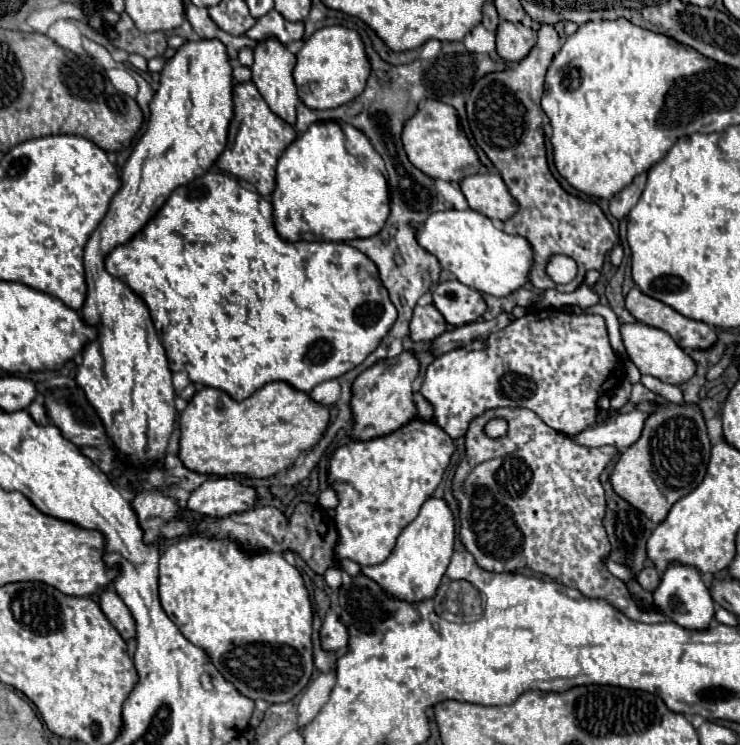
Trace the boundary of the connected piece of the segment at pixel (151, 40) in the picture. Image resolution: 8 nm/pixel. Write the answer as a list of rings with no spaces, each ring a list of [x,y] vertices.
[[[125,11],[119,15],[119,23],[115,25],[115,31],[119,33],[119,37],[111,43],[119,49],[125,49],[127,53],[137,53],[145,59],[153,59],[153,57],[163,57],[167,49],[167,41],[163,33],[139,31]]]

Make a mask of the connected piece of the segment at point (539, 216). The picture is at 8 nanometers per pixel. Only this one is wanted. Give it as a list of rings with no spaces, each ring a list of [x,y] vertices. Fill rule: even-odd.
[[[543,25],[539,29],[539,39],[531,53],[513,69],[481,77],[473,85],[465,107],[475,143],[499,169],[509,193],[519,203],[517,213],[503,221],[503,231],[509,235],[521,235],[531,243],[533,265],[529,271],[529,283],[537,291],[557,287],[565,293],[571,293],[583,283],[585,273],[589,269],[603,267],[605,255],[611,251],[615,243],[615,231],[595,203],[577,199],[563,191],[547,165],[543,131],[545,113],[541,109],[541,95],[547,67],[557,51],[559,37],[555,29],[551,25]],[[555,253],[569,255],[571,259],[575,259],[579,267],[577,277],[567,285],[555,285],[545,273],[547,259]]]

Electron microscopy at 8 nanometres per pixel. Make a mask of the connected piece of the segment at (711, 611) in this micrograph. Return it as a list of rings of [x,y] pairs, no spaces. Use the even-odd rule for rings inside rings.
[[[671,563],[669,569],[661,577],[661,585],[653,593],[655,607],[673,623],[685,629],[709,629],[715,619],[715,607],[709,589],[705,587],[699,571],[695,567]]]

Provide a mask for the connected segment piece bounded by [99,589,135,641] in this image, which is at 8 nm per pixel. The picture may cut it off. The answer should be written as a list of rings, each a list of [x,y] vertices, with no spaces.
[[[103,589],[99,593],[99,607],[125,641],[135,637],[135,621],[131,617],[127,605],[121,601],[121,597],[115,591]]]

